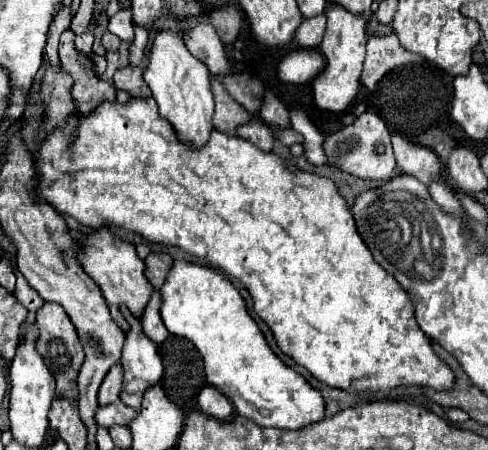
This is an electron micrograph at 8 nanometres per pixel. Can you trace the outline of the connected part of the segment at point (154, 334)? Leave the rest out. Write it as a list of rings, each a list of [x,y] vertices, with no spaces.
[[[153,292],[153,298],[149,300],[149,304],[147,304],[145,312],[143,312],[143,328],[145,328],[145,334],[153,342],[157,342],[157,344],[161,344],[163,340],[167,340],[167,336],[169,336],[169,332],[163,326],[161,316],[159,316],[159,306],[161,306],[161,298],[159,298],[157,292]]]

